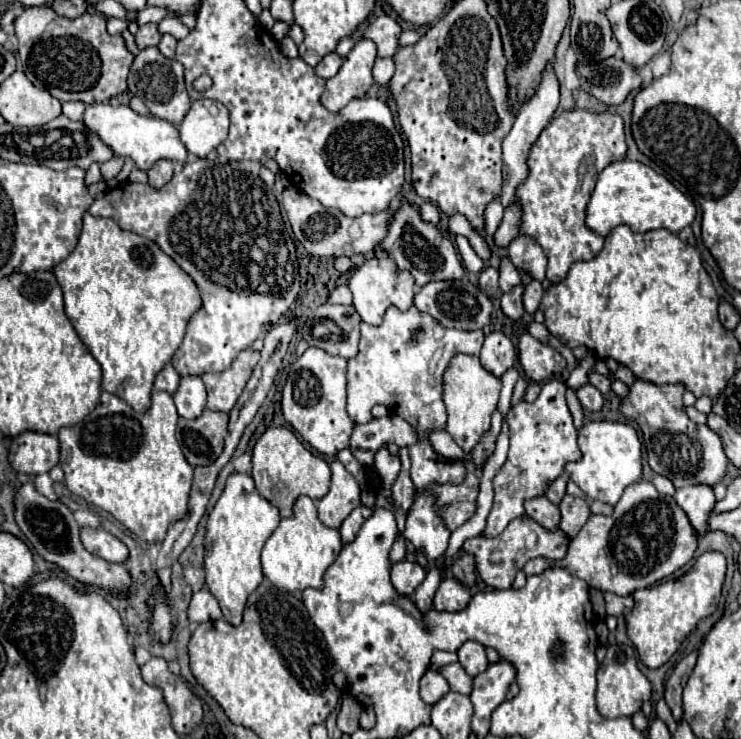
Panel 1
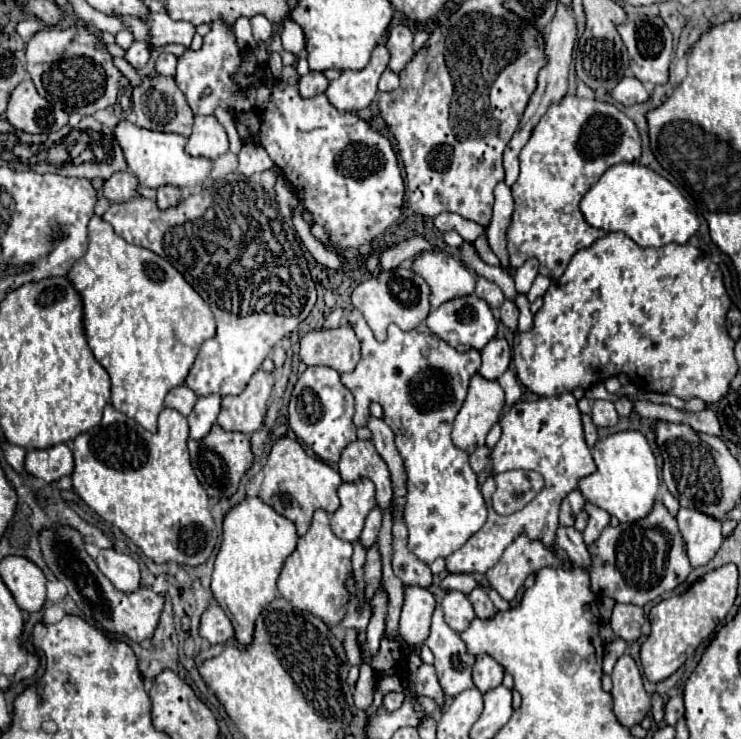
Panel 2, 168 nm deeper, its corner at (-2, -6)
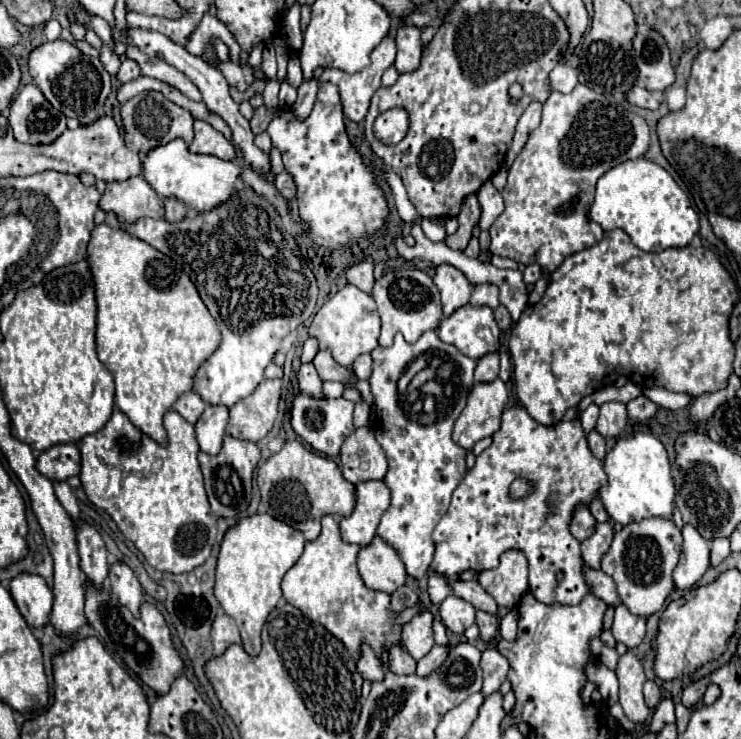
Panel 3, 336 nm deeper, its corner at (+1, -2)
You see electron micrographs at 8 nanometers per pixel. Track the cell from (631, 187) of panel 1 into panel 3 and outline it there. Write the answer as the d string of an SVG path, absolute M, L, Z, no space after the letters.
M646 158L622 162L598 178L590 218L604 230L624 230L644 252L688 246L698 232L698 214L694 212L688 196L664 168Z

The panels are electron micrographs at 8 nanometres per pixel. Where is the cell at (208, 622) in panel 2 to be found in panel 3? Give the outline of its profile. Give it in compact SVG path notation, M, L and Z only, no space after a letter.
M218 614L212 624L210 638L212 638L212 646L214 646L214 656L220 656L228 648L228 644L240 642L240 632L238 632L236 622L230 616Z

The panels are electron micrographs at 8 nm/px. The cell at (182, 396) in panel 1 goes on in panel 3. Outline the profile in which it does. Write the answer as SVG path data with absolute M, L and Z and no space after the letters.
M208 404L198 422L194 424L196 428L196 438L200 444L200 450L208 454L216 454L220 450L222 438L224 438L224 424L228 418L228 408L226 406L212 406Z

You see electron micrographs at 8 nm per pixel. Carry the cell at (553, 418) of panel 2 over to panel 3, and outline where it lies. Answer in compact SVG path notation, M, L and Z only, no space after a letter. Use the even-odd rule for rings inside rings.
M512 406L502 412L502 426L492 436L492 446L486 448L480 456L476 456L474 468L468 470L466 478L458 484L458 488L452 494L452 504L448 508L448 514L438 522L434 528L432 538L436 540L436 552L432 570L446 578L454 578L464 570L482 572L488 568L496 568L498 558L502 552L516 548L522 550L530 558L530 592L546 604L560 602L560 604L578 604L590 590L584 584L584 576L580 572L580 542L568 532L568 522L572 518L572 512L578 504L590 502L596 494L600 484L604 484L606 474L602 470L602 462L590 452L586 444L586 432L580 424L580 418L576 420L560 420L552 426L538 424L524 406ZM514 478L530 478L534 482L536 492L532 492L524 500L504 500L504 494L508 492L508 486ZM562 570L564 578L562 582L556 582L556 572Z

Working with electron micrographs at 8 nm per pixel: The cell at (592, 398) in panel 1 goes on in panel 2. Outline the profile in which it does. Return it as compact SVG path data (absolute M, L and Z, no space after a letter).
M595 400L593 402L593 422L595 426L609 428L615 426L619 420L619 414L615 410L615 404L611 400Z

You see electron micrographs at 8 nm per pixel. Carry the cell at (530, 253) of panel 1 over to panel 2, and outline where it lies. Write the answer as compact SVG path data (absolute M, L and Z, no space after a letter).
M527 260L521 268L517 268L515 274L515 288L521 294L527 294L531 290L531 284L539 272L539 262L537 260Z

